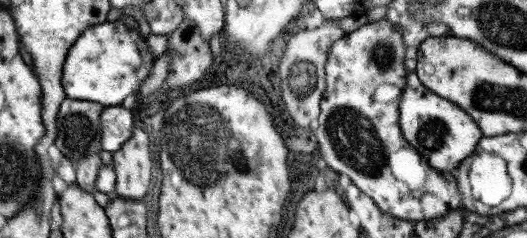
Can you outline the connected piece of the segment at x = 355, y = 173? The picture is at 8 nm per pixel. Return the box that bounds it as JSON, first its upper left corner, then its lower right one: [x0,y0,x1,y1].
[314,18,464,222]

